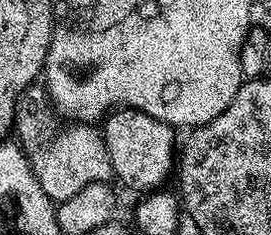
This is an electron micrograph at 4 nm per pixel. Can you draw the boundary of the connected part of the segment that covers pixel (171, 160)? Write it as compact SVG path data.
M115 108L103 119L101 133L109 152L109 164L113 164L113 175L129 189L154 192L166 183L163 181L170 174L172 177L177 166L177 142L175 146L176 131L169 124L140 110Z

